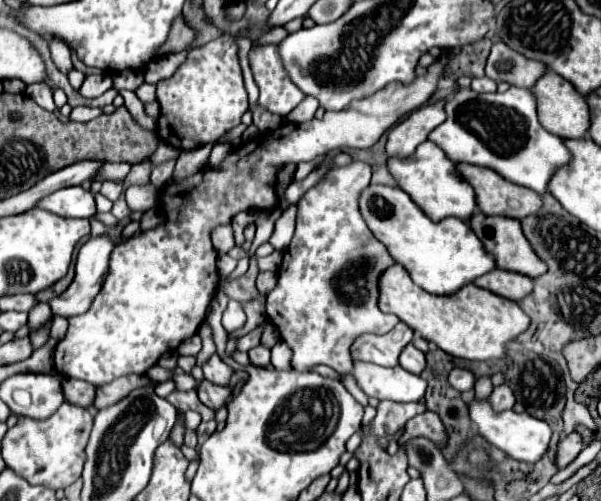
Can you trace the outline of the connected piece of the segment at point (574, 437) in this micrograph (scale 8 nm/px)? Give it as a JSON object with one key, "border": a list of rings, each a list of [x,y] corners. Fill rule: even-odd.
{"border":[[[572,432],[568,434],[564,440],[558,442],[558,450],[556,450],[556,466],[558,468],[566,468],[582,450],[582,438],[580,434]]]}

